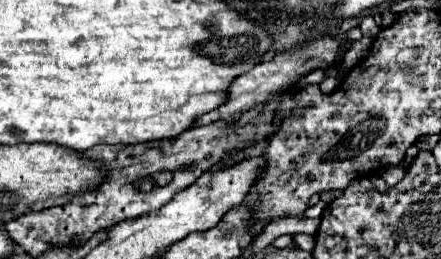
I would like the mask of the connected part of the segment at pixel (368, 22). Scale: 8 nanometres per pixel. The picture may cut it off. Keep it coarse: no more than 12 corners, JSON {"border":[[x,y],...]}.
{"border":[[372,16],[360,22],[364,36],[376,38],[382,28],[374,22]]}

